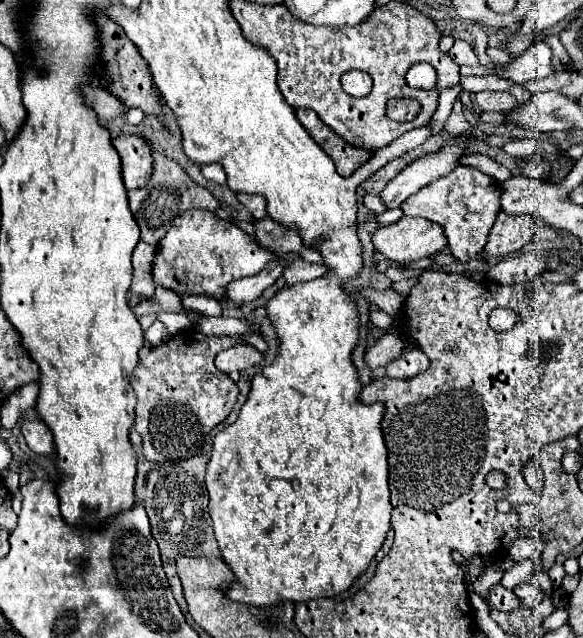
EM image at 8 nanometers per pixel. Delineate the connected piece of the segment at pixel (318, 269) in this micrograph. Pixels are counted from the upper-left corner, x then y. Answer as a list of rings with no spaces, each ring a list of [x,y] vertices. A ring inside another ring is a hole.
[[[297,260],[297,264],[289,264],[289,268],[285,270],[285,282],[287,284],[297,284],[297,282],[307,282],[307,280],[315,280],[321,278],[321,274],[325,274],[327,268],[321,264],[311,264],[305,260]]]

